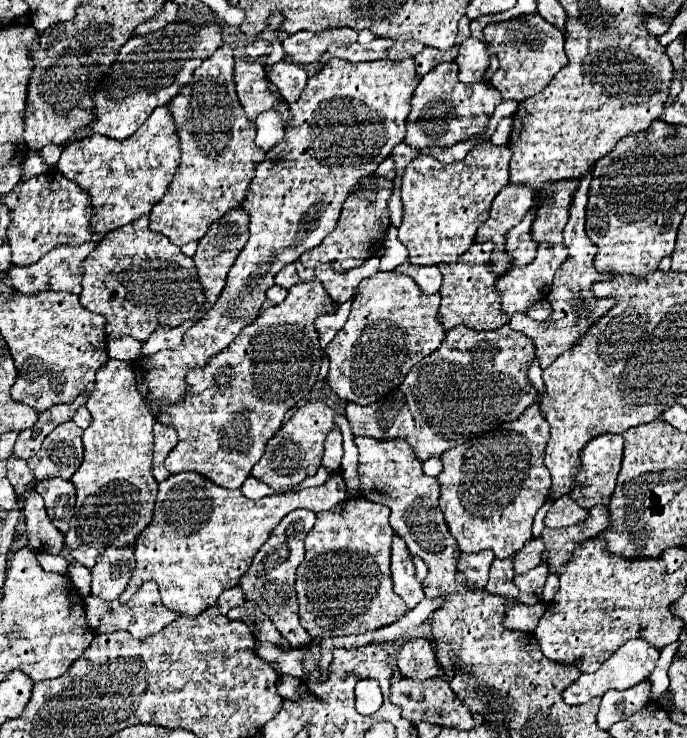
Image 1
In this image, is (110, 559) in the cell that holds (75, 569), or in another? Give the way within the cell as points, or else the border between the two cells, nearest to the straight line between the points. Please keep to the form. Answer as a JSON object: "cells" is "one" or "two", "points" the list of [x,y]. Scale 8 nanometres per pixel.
{"cells":"two","points":[[90,569],[92,576],[92,582],[90,585],[91,595]]}

